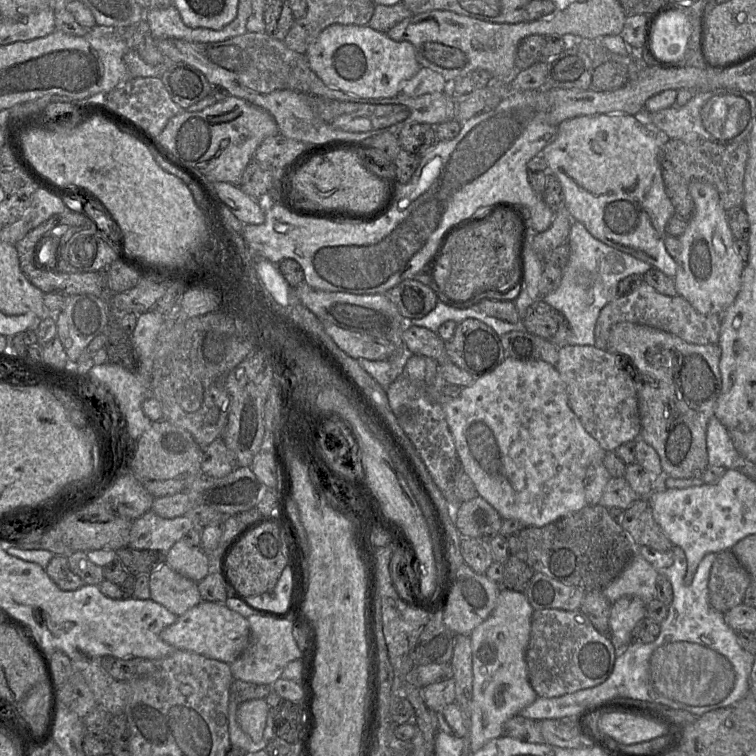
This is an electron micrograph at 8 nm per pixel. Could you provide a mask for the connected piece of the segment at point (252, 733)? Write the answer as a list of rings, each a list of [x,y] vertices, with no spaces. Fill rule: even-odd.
[[[252,699],[239,703],[237,721],[254,744],[261,744],[266,726],[268,705],[265,699]]]

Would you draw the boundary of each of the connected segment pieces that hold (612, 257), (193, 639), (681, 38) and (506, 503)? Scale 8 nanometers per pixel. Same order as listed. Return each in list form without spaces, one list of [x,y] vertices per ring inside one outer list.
[[[572,221],[567,243],[569,259],[562,270],[561,282],[555,291],[543,296],[542,300],[567,319],[568,345],[594,346],[600,311],[619,297],[619,282],[633,274],[644,275],[652,265],[596,239],[579,221]]]
[[[201,601],[178,616],[174,624],[160,633],[160,637],[177,650],[191,651],[231,664],[248,646],[250,625],[247,618],[229,609],[224,603]]]
[[[677,7],[660,14],[652,25],[651,48],[665,66],[678,66],[692,33],[687,15]]]
[[[506,357],[492,372],[476,378],[470,386],[462,387],[461,394],[457,398],[446,400],[442,404],[442,408],[465,473],[472,480],[478,495],[491,504],[502,519],[517,520],[525,527],[542,527],[588,505],[585,497],[587,470],[593,463],[603,462],[606,451],[585,430],[579,418],[570,408],[566,385],[553,365],[542,360],[521,362],[514,358]]]

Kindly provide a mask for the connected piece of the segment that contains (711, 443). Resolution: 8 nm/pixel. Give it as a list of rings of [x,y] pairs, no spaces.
[[[711,417],[706,431],[709,466],[742,470],[746,459],[735,448],[727,428]]]

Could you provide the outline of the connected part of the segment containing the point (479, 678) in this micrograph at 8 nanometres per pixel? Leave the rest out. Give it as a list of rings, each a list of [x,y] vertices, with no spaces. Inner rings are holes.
[[[501,588],[495,609],[469,636],[473,671],[469,729],[472,753],[490,740],[502,736],[506,721],[538,698],[529,682],[526,663],[533,612],[523,592]]]

